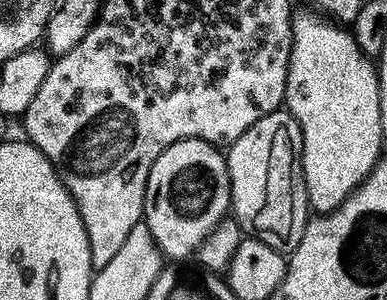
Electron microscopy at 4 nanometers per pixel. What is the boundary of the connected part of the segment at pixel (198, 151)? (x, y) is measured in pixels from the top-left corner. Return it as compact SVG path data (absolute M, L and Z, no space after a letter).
M185 138L160 152L148 172L142 216L148 232L167 259L186 258L193 250L195 253L229 210L226 156L215 143L205 142L203 138Z

